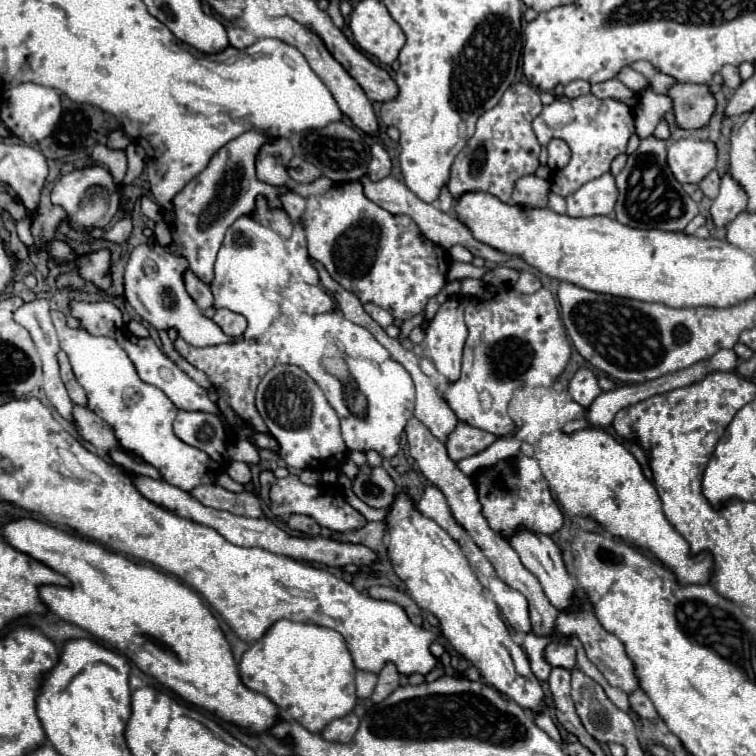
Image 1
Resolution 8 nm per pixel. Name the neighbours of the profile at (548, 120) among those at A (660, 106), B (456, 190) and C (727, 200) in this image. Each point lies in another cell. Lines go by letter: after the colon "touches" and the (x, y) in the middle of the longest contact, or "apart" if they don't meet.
A: touches (634, 121)
B: touches (533, 128)
C: apart

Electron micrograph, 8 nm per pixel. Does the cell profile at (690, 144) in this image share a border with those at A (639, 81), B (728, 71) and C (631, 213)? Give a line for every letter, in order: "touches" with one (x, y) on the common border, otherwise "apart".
A: apart
B: apart
C: touches (669, 166)

